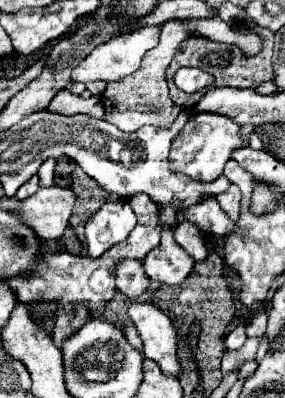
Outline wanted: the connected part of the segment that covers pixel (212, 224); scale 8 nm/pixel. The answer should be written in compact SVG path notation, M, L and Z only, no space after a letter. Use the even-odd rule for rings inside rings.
M206 198L206 202L198 202L198 206L188 206L180 208L184 220L196 224L200 230L206 230L210 234L228 234L234 230L234 222L226 218L226 212L218 206L216 198Z

